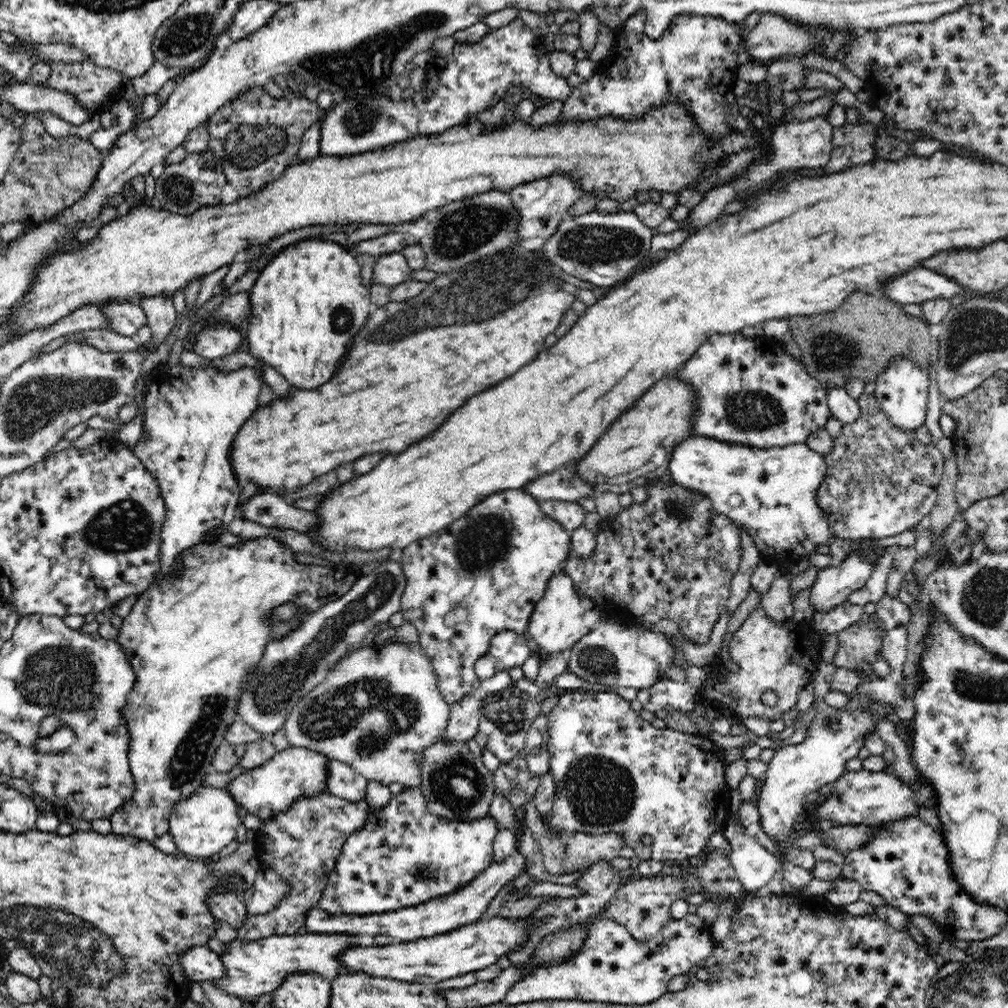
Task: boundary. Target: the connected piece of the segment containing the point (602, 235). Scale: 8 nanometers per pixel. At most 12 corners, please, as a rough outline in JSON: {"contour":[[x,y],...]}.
{"contour":[[632,211],[567,218],[539,248],[596,287],[650,258]]}

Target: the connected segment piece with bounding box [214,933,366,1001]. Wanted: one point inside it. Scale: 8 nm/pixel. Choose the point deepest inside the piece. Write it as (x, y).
(253, 968)

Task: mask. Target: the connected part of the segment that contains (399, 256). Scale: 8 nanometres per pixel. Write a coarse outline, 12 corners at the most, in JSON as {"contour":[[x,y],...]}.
{"contour":[[401,252],[377,257],[373,282],[394,287],[410,278]]}

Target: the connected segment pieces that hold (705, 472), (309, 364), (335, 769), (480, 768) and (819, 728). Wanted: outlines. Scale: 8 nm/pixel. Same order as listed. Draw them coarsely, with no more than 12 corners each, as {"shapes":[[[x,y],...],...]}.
{"shapes":[[[696,435],[667,479],[710,498],[780,569],[834,536],[806,443]],[[283,247],[249,299],[249,353],[296,389],[334,376],[374,308],[356,256]],[[330,760],[325,788],[348,802],[365,798],[368,779]],[[467,743],[424,750],[419,789],[433,815],[489,813],[493,772]],[[815,706],[804,741],[775,749],[755,800],[778,855],[810,872],[796,816],[844,776],[890,712]]]}

